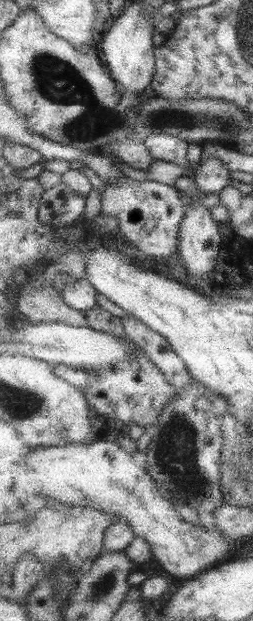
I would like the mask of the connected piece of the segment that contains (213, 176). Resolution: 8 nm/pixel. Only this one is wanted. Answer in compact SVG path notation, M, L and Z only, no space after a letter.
M213 155L202 159L197 165L196 182L200 191L220 193L228 186L237 185L233 180L233 172L227 168L227 163Z

